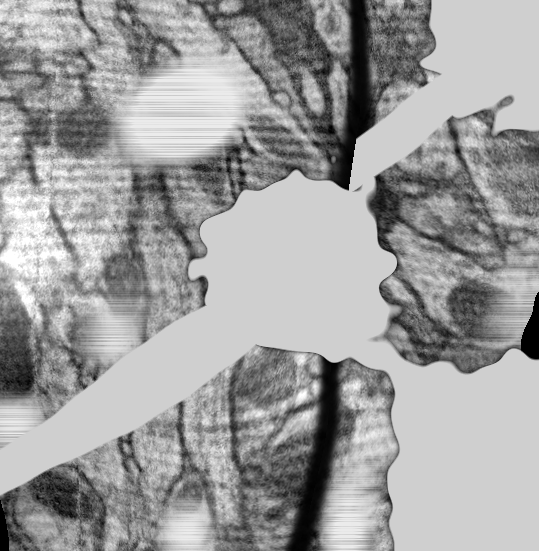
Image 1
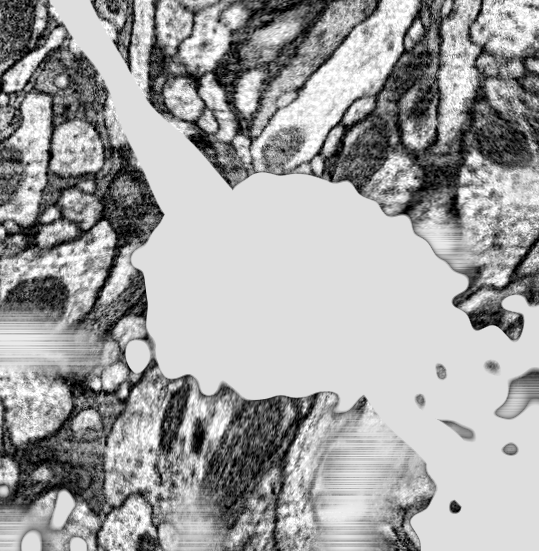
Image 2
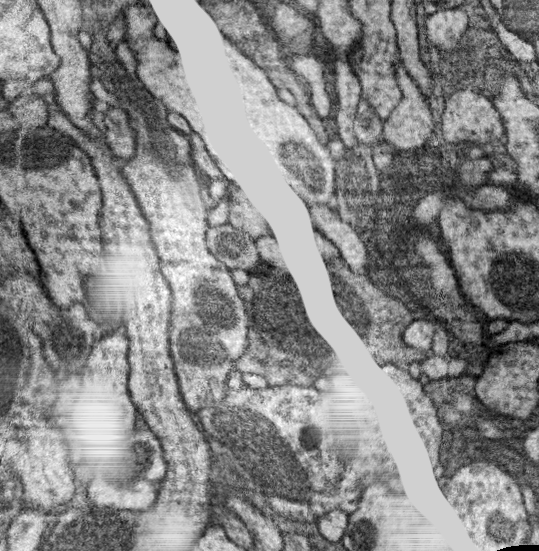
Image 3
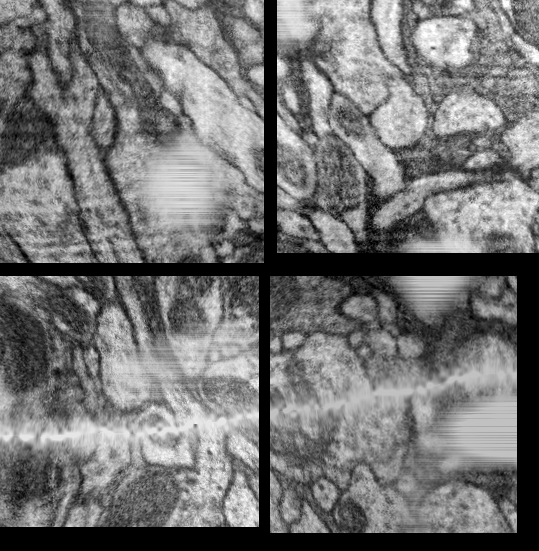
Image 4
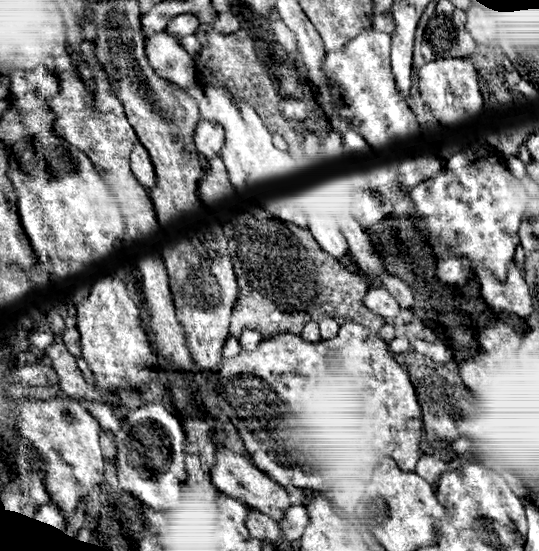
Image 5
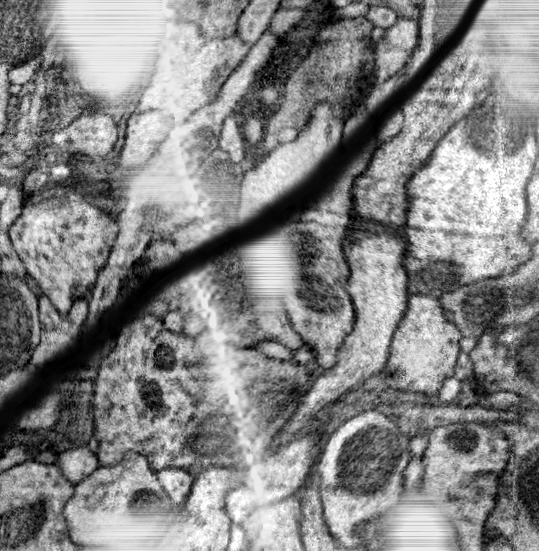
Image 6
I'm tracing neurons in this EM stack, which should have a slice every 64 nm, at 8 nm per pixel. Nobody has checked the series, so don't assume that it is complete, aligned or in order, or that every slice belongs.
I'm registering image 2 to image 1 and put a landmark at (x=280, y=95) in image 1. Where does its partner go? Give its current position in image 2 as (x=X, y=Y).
(x=288, y=95)

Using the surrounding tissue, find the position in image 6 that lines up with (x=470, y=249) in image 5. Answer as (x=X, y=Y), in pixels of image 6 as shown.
(x=83, y=296)

